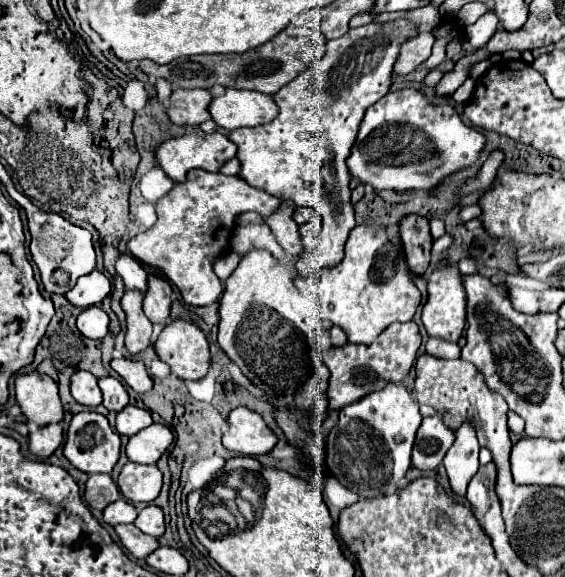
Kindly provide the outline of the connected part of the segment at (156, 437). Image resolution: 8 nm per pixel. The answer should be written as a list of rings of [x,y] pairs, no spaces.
[[[152,423],[150,427],[132,435],[128,439],[128,445],[124,451],[126,451],[128,461],[132,461],[132,463],[154,465],[160,459],[160,455],[170,447],[172,441],[174,441],[174,435],[172,435],[170,427]]]

